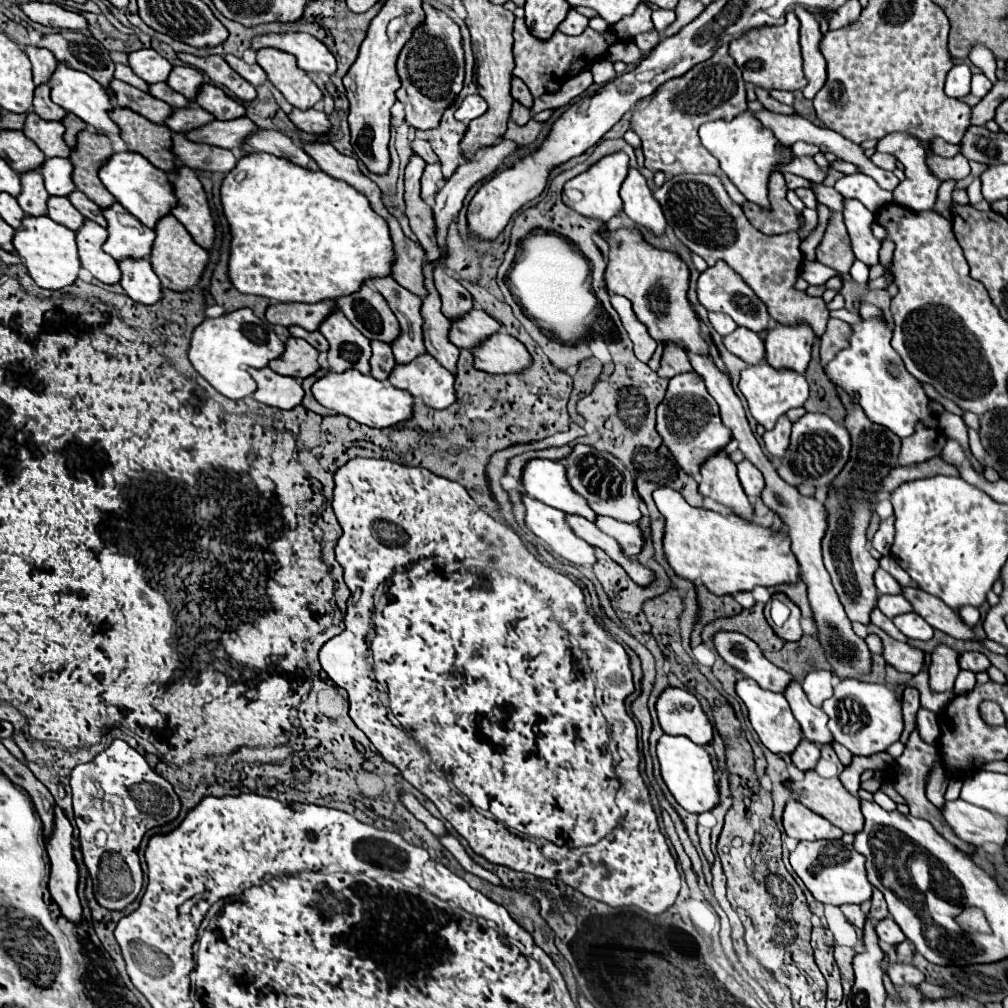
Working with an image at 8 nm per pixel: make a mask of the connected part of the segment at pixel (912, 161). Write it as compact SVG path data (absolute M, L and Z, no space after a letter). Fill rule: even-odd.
M891 133L883 137L877 145L877 151L895 155L905 167L905 179L893 191L895 199L909 207L911 211L921 211L923 205L933 205L939 189L939 179L929 173L925 165L925 147L913 135Z

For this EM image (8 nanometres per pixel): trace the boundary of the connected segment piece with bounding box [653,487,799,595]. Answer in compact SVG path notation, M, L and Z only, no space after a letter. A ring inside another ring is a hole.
M661 487L653 493L657 509L665 517L663 549L677 575L701 581L715 595L735 595L753 587L793 585L799 577L797 559L791 553L785 531L773 531L741 517L723 517L709 509L691 507L675 489Z

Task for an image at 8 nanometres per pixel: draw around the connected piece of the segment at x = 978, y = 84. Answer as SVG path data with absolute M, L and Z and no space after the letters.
M975 73L973 75L973 81L971 81L971 93L975 95L975 97L985 97L989 91L991 91L991 87L993 87L993 83L983 75L983 73Z

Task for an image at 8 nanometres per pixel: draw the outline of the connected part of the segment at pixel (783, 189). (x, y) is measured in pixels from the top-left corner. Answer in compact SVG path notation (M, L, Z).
M773 173L771 181L769 181L769 201L773 211L767 211L763 207L755 207L753 203L745 203L743 211L745 217L751 221L751 225L765 233L765 235L781 235L781 233L791 233L791 231L799 231L799 217L801 211L797 211L795 207L789 205L789 201L785 199L787 195L787 185L781 173Z

